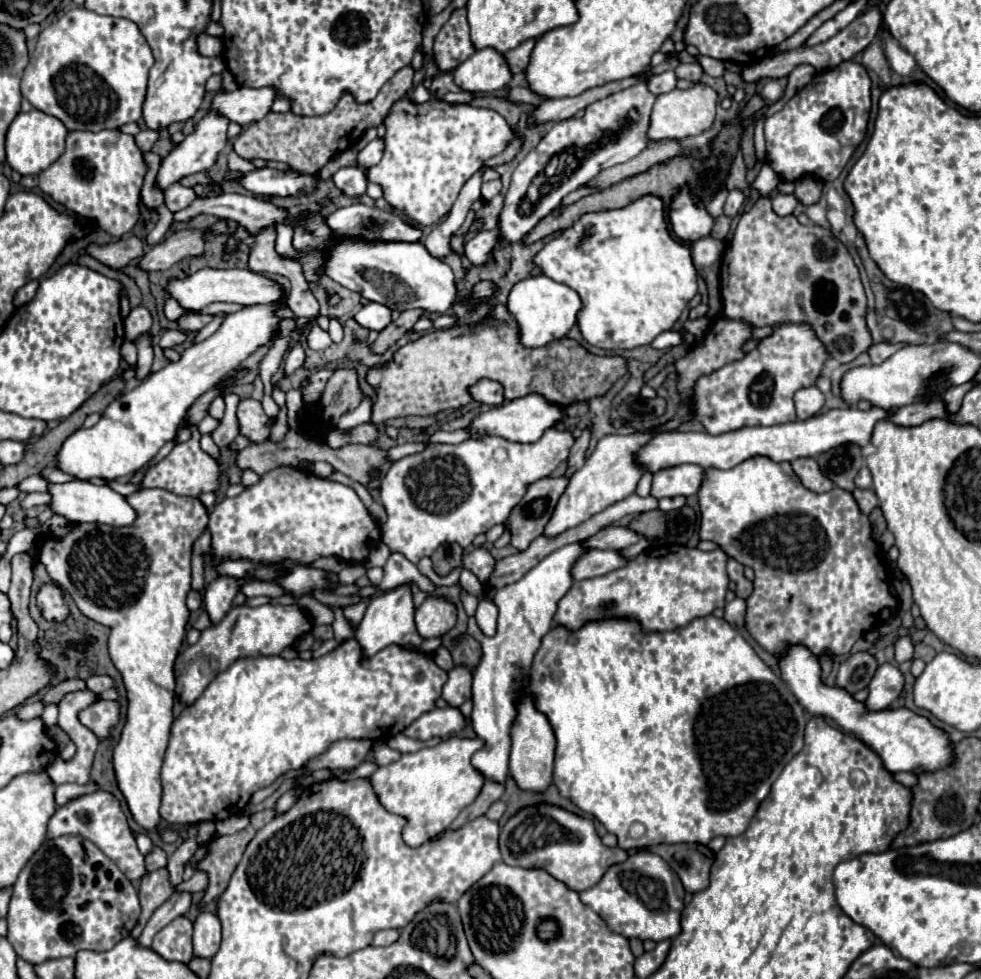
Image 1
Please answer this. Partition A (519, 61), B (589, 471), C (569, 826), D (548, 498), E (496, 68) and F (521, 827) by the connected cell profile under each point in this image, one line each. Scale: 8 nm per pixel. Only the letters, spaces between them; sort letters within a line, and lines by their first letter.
A
B
C F
D
E

